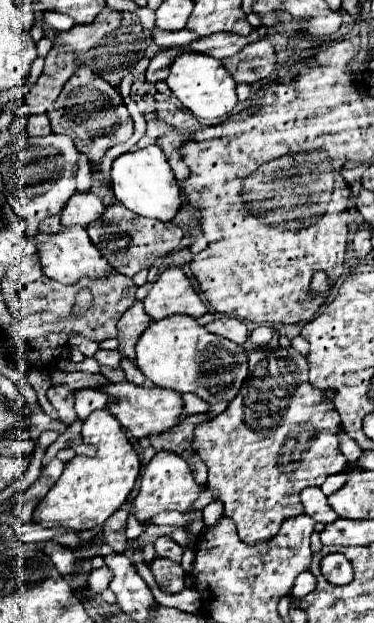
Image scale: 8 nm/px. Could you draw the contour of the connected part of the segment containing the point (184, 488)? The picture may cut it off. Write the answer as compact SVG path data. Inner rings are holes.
M160 452L146 466L146 472L144 472L144 478L142 478L142 490L136 496L136 500L132 504L132 510L136 512L140 522L152 518L154 514L162 512L162 510L186 512L194 504L194 500L198 498L200 492L202 490L196 484L186 460L182 456L178 456L178 454L172 454L172 452Z

